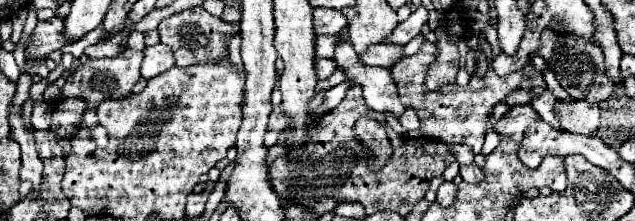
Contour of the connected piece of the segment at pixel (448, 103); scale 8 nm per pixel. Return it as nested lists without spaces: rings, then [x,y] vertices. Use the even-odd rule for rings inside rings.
[[[424,43],[424,47],[416,55],[404,57],[390,71],[392,71],[392,79],[394,79],[396,87],[398,87],[400,101],[406,107],[414,107],[418,111],[422,135],[440,139],[440,141],[450,143],[450,145],[468,145],[468,147],[472,147],[474,153],[480,153],[482,145],[484,145],[486,129],[492,127],[490,119],[492,119],[494,105],[506,101],[506,97],[512,95],[514,91],[520,91],[522,89],[522,81],[526,81],[526,79],[530,79],[530,83],[532,83],[532,89],[528,93],[530,93],[532,99],[536,99],[536,97],[540,97],[546,91],[546,81],[544,81],[544,75],[534,67],[532,61],[526,63],[522,69],[506,75],[506,77],[496,75],[494,69],[492,69],[494,55],[492,55],[490,45],[486,45],[486,51],[476,49],[474,57],[476,57],[476,69],[474,69],[474,73],[470,77],[470,83],[466,87],[456,87],[456,85],[450,87],[454,91],[446,91],[446,89],[428,91],[426,85],[424,85],[426,71],[428,71],[430,63],[436,59],[436,47],[432,43]],[[480,55],[486,55],[486,61],[488,61],[488,71],[482,77],[478,77],[478,59],[480,59]]]

